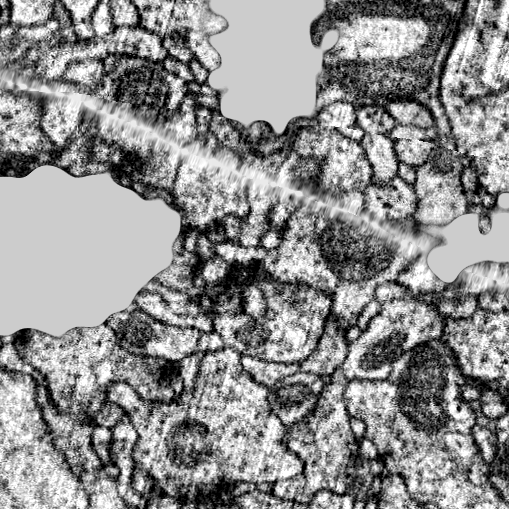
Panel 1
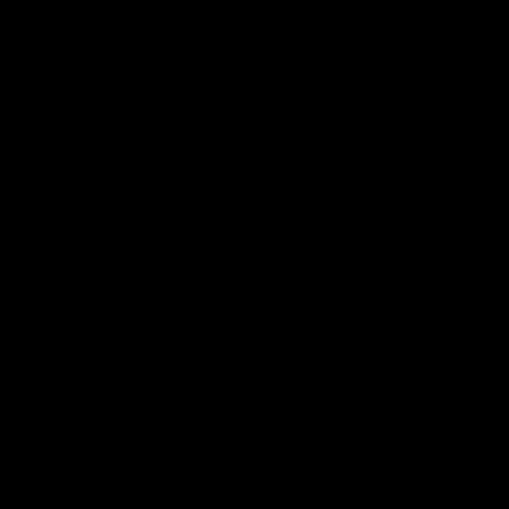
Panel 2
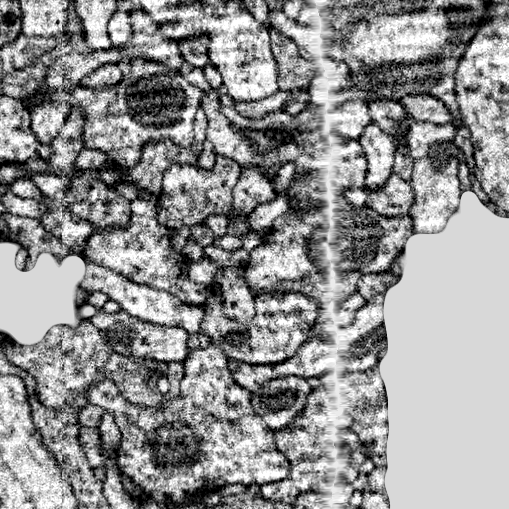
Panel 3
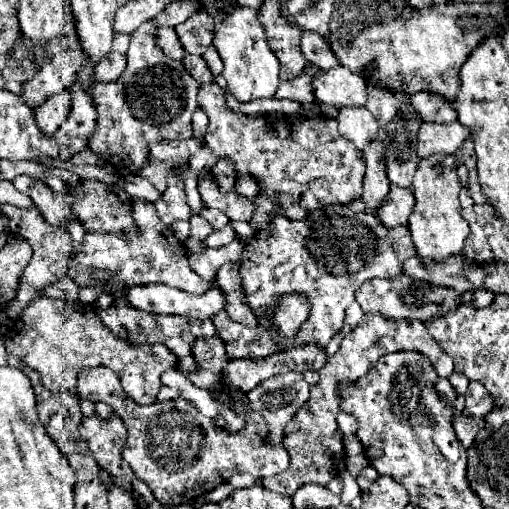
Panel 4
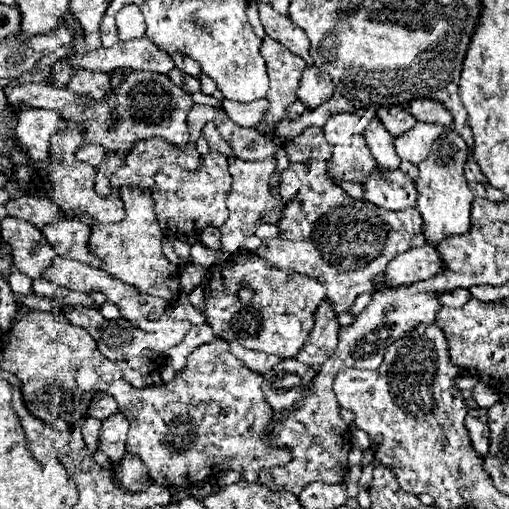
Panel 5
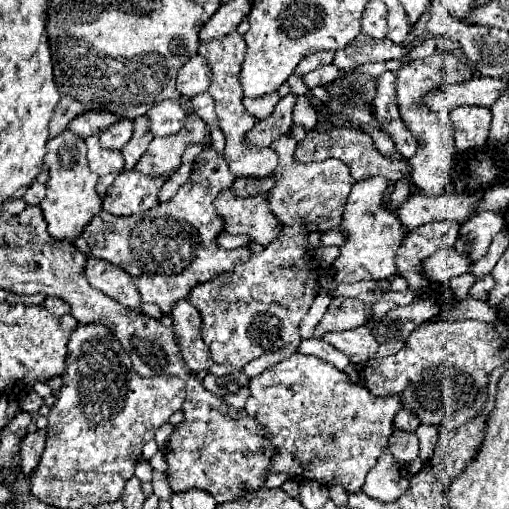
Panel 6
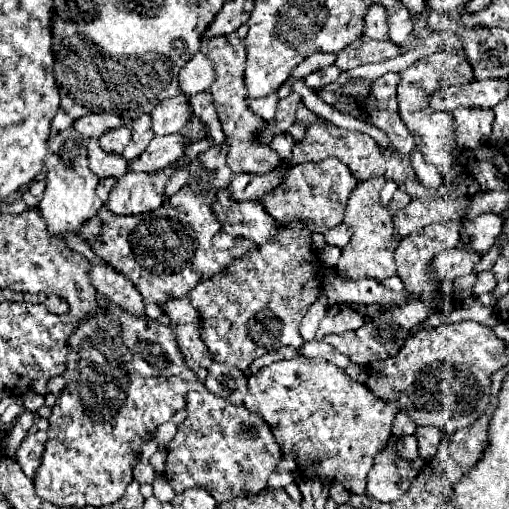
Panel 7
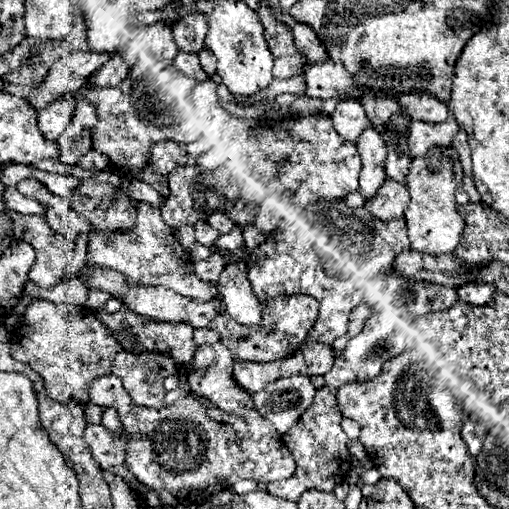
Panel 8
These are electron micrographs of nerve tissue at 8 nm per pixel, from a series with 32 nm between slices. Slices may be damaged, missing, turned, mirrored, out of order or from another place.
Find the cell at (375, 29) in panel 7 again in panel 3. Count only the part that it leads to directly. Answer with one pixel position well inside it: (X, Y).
(142, 24)

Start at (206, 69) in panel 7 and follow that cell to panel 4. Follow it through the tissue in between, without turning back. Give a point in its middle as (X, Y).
(341, 88)

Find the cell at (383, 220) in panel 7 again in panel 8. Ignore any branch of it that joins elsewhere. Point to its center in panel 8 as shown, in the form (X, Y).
(151, 256)

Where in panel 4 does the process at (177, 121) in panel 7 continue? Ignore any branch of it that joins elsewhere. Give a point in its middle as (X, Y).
(357, 125)

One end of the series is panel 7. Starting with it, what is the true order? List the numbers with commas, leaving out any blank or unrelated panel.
7, 6, 5, 1, 3, 8, 4

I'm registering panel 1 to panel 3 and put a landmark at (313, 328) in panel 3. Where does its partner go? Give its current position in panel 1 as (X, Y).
(327, 326)

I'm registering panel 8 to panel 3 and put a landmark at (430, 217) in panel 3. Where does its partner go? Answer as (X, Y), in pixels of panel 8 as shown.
(425, 218)

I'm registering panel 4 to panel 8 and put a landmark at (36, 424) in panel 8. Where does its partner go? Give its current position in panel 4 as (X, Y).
(31, 420)

